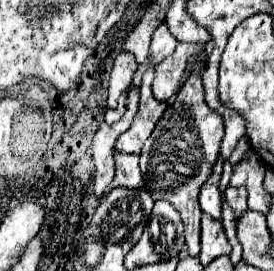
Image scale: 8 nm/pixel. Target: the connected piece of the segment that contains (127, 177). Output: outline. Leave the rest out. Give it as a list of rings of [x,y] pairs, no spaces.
[[[115,153],[115,179],[109,187],[143,187],[143,175],[139,171],[137,155]]]

